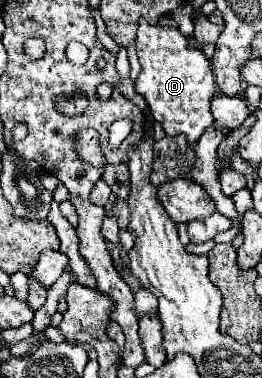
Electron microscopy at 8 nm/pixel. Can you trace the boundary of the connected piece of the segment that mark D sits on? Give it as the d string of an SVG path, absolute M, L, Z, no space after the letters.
M140 20L138 24L136 52L142 72L134 82L134 88L148 102L154 120L162 124L166 136L184 134L190 144L198 142L206 126L214 122L210 100L214 98L216 86L208 58L194 48L178 28L150 26L146 20Z

